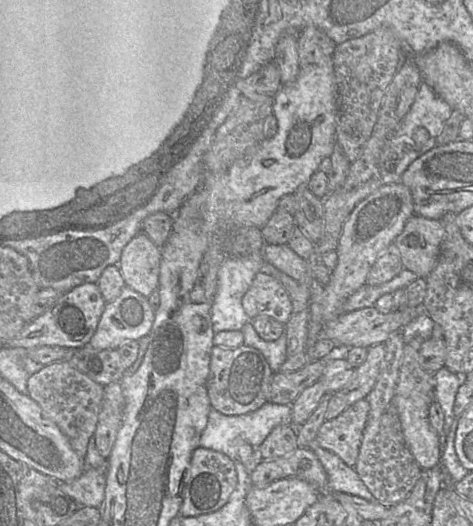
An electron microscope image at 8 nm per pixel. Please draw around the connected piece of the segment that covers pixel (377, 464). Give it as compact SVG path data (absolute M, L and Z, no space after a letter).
M393 404L378 418L368 418L355 468L377 502L385 506L403 502L413 491L423 469L406 444Z

